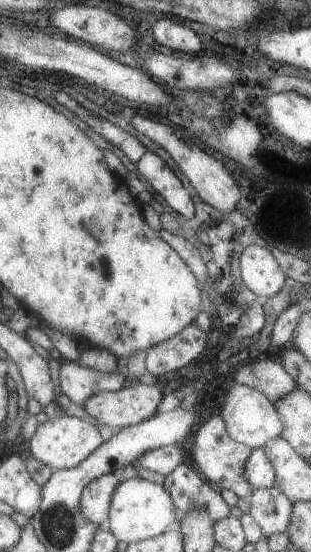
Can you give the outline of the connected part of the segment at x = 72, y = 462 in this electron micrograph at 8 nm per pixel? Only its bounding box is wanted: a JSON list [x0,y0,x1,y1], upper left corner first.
[29,415,107,470]

